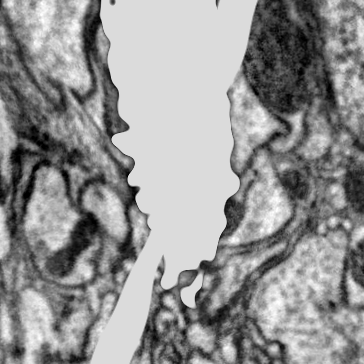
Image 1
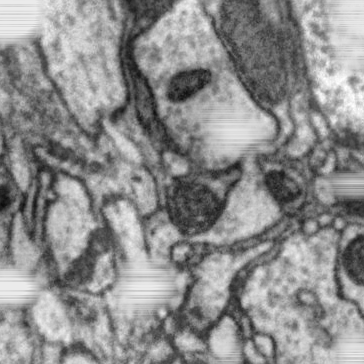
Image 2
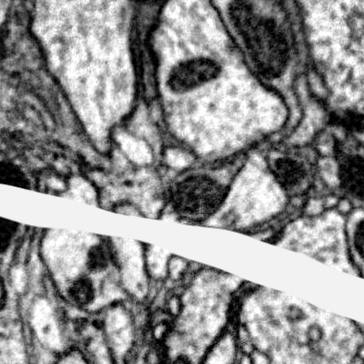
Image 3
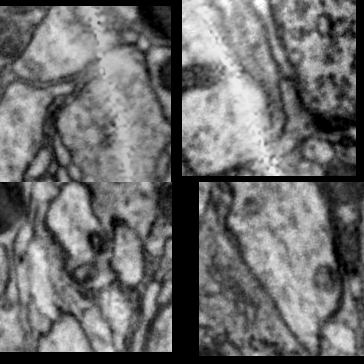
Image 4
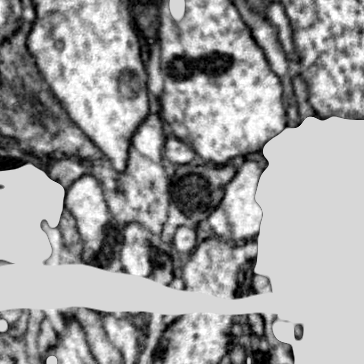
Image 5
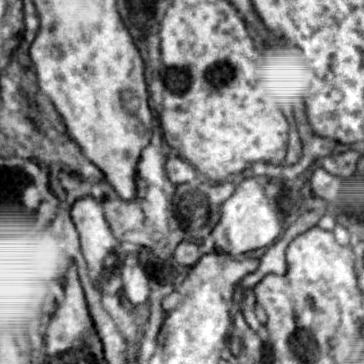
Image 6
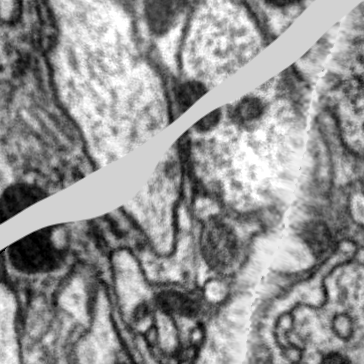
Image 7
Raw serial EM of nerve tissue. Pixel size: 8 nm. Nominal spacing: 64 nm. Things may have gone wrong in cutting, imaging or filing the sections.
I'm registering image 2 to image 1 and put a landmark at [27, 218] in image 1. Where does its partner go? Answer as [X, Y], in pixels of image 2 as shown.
[48, 224]

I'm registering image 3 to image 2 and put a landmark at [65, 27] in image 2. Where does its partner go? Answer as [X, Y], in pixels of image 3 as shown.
[68, 16]

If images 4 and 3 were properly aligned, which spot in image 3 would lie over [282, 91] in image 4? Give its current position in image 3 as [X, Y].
[299, 87]

